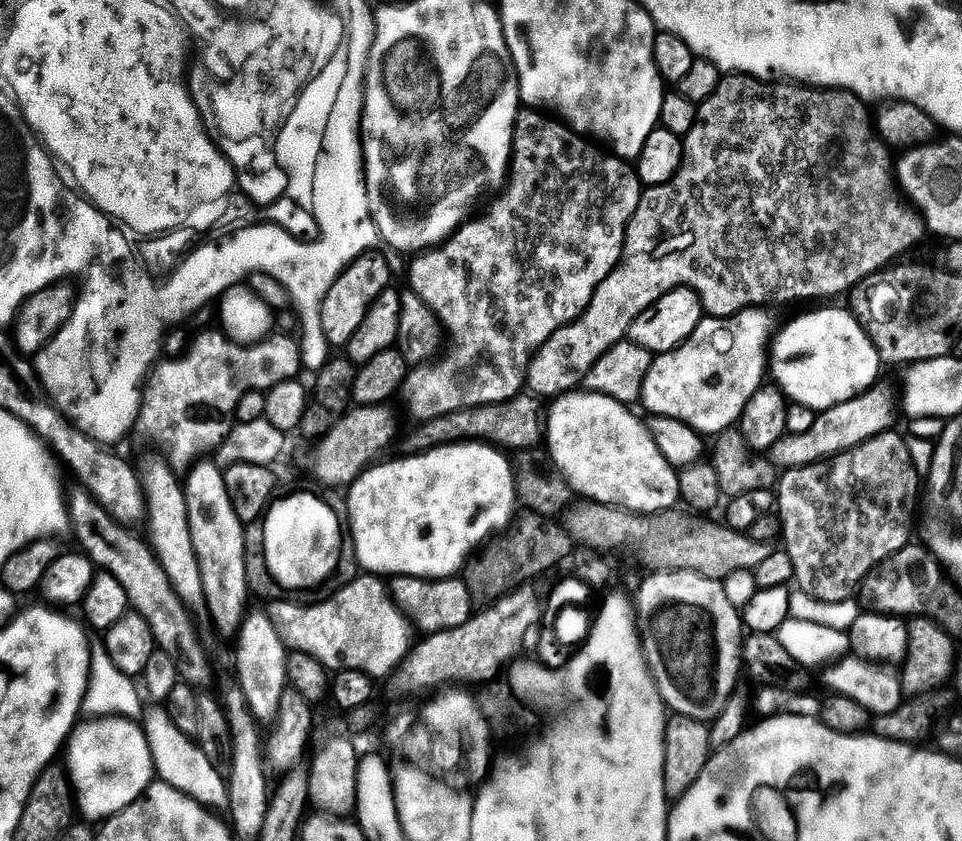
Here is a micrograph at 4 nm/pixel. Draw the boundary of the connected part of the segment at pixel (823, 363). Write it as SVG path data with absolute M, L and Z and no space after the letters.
M824 308L821 312L808 312L779 329L770 348L770 372L776 375L775 383L793 405L824 412L839 404L849 404L855 396L863 396L876 380L878 357L872 339L851 311L840 308Z

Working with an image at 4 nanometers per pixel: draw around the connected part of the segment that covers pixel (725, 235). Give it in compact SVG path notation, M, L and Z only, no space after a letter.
M728 74L721 79L718 90L710 94L706 103L696 109L696 121L688 136L683 137L684 161L676 177L665 184L653 184L645 187L640 194L638 210L628 223L626 238L624 239L624 252L620 256L620 264L611 274L603 280L590 302L586 311L565 328L559 328L539 348L528 365L528 378L526 388L531 395L537 398L555 398L566 392L575 392L583 385L584 375L610 350L619 344L628 334L628 327L658 298L676 288L690 288L700 297L705 313L709 317L735 316L746 308L768 306L775 296L784 296L788 288L796 296L808 300L811 296L840 296L843 292L851 293L857 287L858 280L852 276L863 277L869 271L868 256L876 260L880 252L892 252L895 248L904 248L909 244L916 248L926 237L924 217L916 211L915 207L902 195L898 187L898 177L894 171L894 156L887 144L880 138L876 130L873 113L868 113L869 105L852 92L843 90L825 90L815 86L805 86L799 82L769 82L758 80L755 76L743 74Z

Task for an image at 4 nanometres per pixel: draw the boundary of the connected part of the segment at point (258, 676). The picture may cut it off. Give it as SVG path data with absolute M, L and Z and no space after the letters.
M253 611L247 615L238 634L238 652L236 654L236 670L238 672L238 687L243 692L251 713L259 723L271 723L279 716L274 708L274 692L283 694L288 686L286 661L288 650L277 634L273 622L267 613Z

